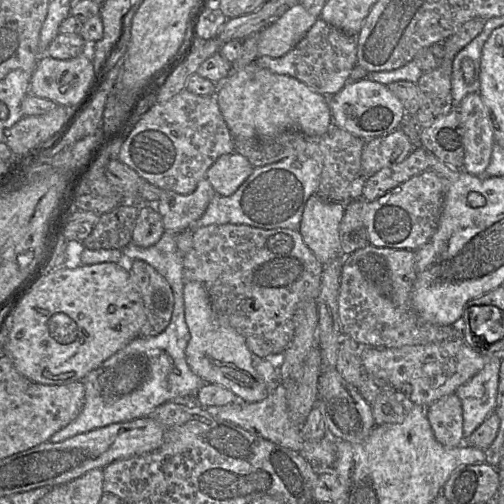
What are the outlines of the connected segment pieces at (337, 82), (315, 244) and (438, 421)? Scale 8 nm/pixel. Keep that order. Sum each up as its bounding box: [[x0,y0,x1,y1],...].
[[255,17,357,98],[300,194,345,265],[427,393,463,448]]

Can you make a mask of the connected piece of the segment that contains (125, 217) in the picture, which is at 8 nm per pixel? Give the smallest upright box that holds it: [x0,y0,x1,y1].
[82,205,139,250]

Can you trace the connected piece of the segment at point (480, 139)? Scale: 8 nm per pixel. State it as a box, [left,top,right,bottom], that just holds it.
[457,92,494,176]

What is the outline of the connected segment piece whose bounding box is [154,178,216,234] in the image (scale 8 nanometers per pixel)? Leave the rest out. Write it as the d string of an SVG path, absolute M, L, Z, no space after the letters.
M205 178L187 195L162 189L154 205L162 217L164 230L178 234L189 229L204 214L215 194L211 183Z

